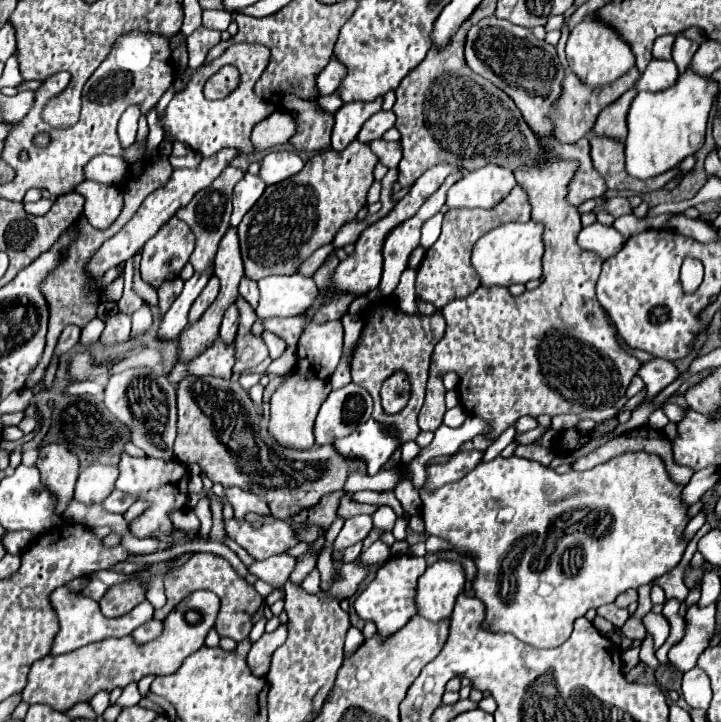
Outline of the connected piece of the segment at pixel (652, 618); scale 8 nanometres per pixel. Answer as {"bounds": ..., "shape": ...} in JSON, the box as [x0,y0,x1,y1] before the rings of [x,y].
{"bounds":[644,612,670,650],"shape":[[[648,612],[644,616],[644,626],[646,626],[648,632],[652,632],[652,636],[654,636],[654,650],[658,650],[666,642],[666,638],[670,634],[670,622],[668,622],[668,618],[662,616],[662,614]]]}

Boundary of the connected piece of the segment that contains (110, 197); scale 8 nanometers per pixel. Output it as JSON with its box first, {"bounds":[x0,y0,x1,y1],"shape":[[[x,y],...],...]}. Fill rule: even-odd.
{"bounds":[74,180,122,230],"shape":[[[84,180],[80,182],[74,192],[80,192],[86,198],[86,220],[98,228],[106,230],[122,210],[122,190],[120,188],[106,188],[102,184]]]}

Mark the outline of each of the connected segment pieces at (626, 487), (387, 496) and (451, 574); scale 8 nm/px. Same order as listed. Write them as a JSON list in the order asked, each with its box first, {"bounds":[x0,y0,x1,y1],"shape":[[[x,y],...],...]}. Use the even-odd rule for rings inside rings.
[{"bounds":[420,452,688,648],"shape":[[[628,452],[628,454],[622,454],[618,458],[608,460],[606,464],[594,466],[592,470],[568,472],[568,474],[558,474],[550,466],[544,466],[540,462],[534,462],[534,460],[518,458],[518,456],[512,456],[512,458],[496,456],[490,462],[480,462],[460,482],[446,484],[436,492],[420,492],[420,498],[422,498],[422,518],[426,524],[426,534],[440,536],[442,540],[452,544],[458,552],[462,552],[464,556],[468,556],[476,564],[476,578],[472,582],[472,590],[474,590],[474,596],[480,598],[486,606],[486,618],[482,620],[482,628],[488,632],[512,634],[518,640],[522,640],[530,646],[536,646],[536,648],[556,648],[568,640],[568,636],[572,632],[572,624],[578,616],[584,616],[590,608],[598,608],[598,606],[614,602],[618,594],[622,594],[630,588],[640,588],[642,584],[652,582],[654,578],[670,572],[680,562],[684,548],[686,548],[686,542],[682,540],[682,532],[688,524],[686,506],[680,500],[680,492],[682,492],[682,486],[678,486],[670,480],[670,476],[664,468],[664,462],[656,454]],[[570,516],[602,516],[602,518],[598,520],[598,528],[594,528],[594,532],[588,534],[586,524],[580,524],[578,528],[576,526],[570,528],[568,526]]]},{"bounds":[352,490,404,518],"shape":[[[393,490],[359,491],[359,492],[354,493],[352,500],[359,503],[367,503],[367,504],[373,504],[373,505],[378,505],[378,506],[388,505],[394,510],[398,518],[402,516],[402,514],[404,514],[404,509],[402,508],[402,505],[398,501],[398,499],[395,497]]]},{"bounds":[416,560,464,620],"shape":[[[438,560],[426,568],[416,588],[416,608],[426,620],[448,620],[456,596],[464,588],[464,568],[452,560]]]}]

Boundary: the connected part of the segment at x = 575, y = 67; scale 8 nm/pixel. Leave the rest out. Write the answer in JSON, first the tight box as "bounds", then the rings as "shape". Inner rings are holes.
{"bounds":[566,14,634,88],"shape":[[[588,14],[572,32],[566,42],[566,58],[568,68],[588,86],[592,88],[604,88],[612,82],[616,82],[620,76],[624,76],[634,66],[634,54],[630,46],[610,28],[600,24],[598,20],[592,20],[592,14]]]}

